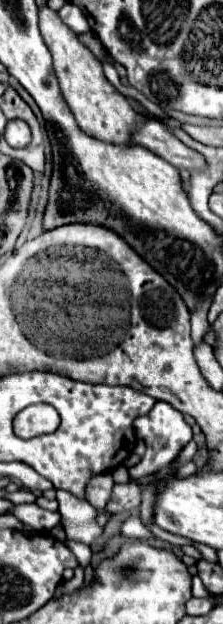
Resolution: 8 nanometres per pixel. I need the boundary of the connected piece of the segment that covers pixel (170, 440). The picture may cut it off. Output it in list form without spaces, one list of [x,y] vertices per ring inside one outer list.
[[[157,402],[153,406],[153,410],[147,414],[147,418],[135,420],[135,436],[147,444],[147,450],[145,450],[141,462],[137,466],[129,468],[127,472],[129,472],[130,478],[143,478],[143,476],[153,474],[161,466],[171,464],[179,456],[179,450],[183,450],[183,446],[191,440],[191,428],[183,420],[181,412],[171,408],[167,402]]]

